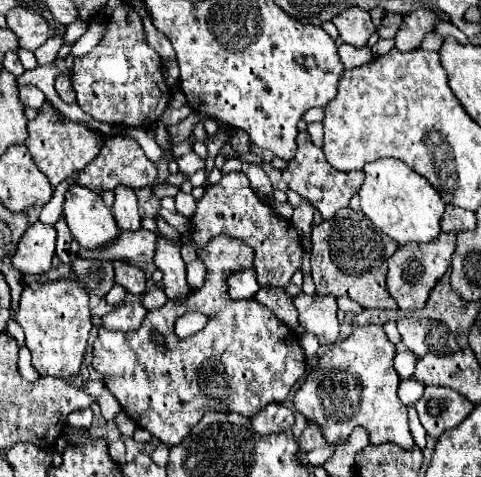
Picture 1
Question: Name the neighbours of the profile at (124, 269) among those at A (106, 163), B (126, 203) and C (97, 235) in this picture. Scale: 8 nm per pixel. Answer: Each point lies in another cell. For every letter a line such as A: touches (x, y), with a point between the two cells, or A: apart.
A: apart
B: apart
C: apart

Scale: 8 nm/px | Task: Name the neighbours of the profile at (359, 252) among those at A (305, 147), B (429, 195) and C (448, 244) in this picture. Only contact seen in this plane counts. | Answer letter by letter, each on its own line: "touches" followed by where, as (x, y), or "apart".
A: touches (335, 213)
B: touches (378, 228)
C: touches (386, 284)

